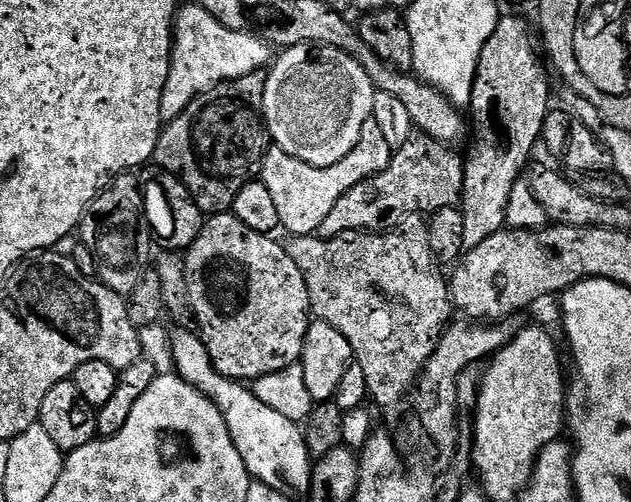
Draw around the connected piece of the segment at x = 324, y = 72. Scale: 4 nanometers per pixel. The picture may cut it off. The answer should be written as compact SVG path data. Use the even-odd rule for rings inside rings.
M297 45L281 50L277 57L266 73L262 104L269 140L277 148L288 151L288 155L316 167L332 167L332 163L340 163L340 159L356 147L366 120L374 116L376 90L372 79L368 79L368 71L364 71L352 55L327 45Z

